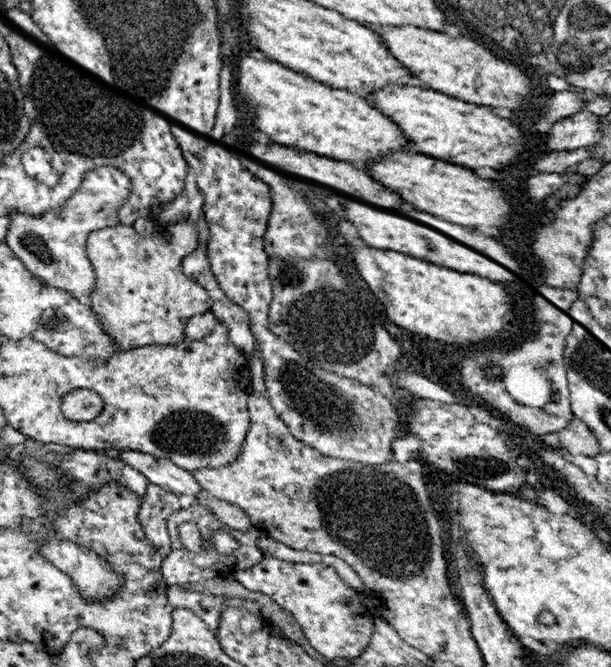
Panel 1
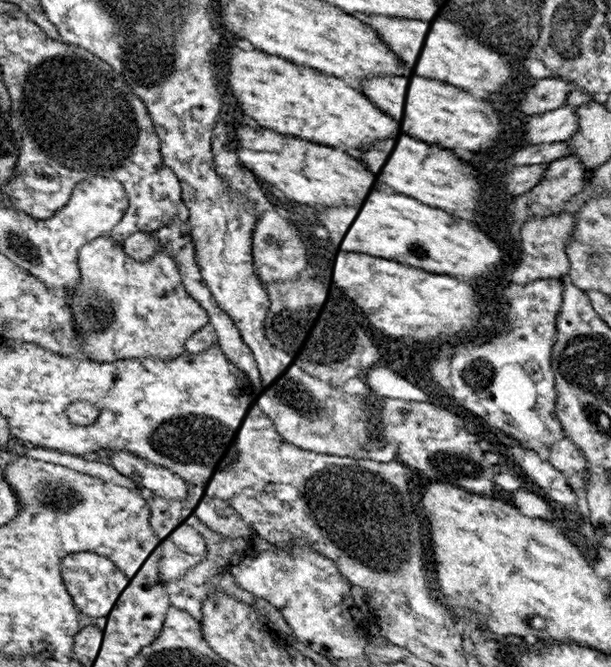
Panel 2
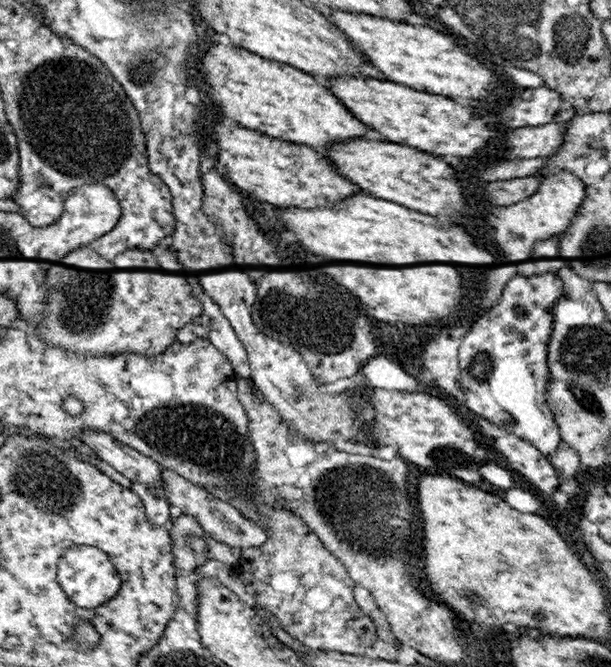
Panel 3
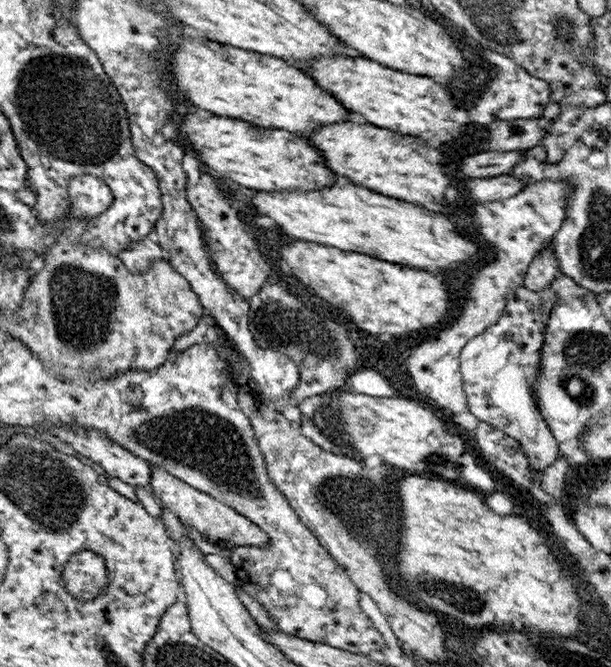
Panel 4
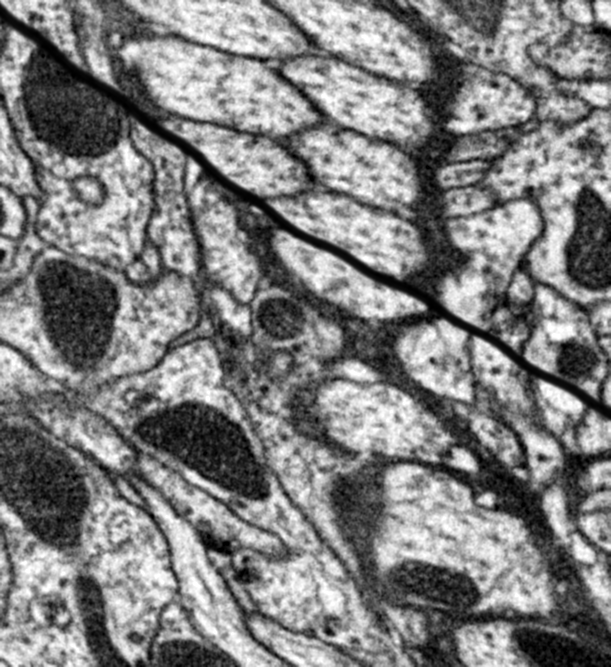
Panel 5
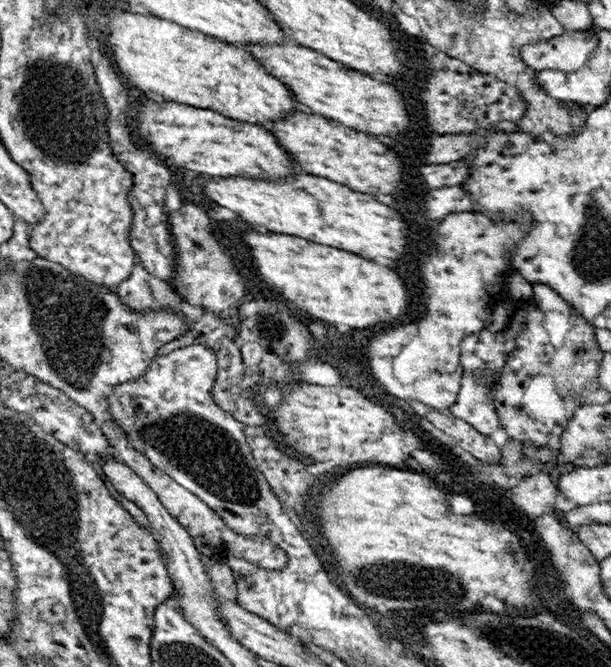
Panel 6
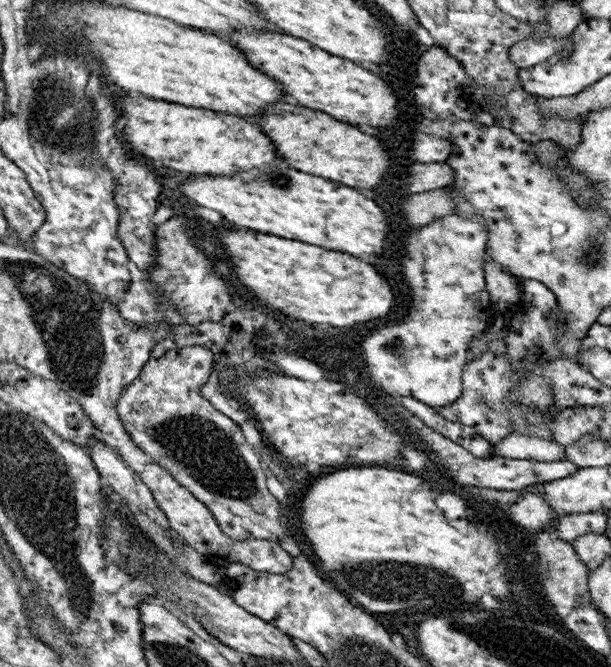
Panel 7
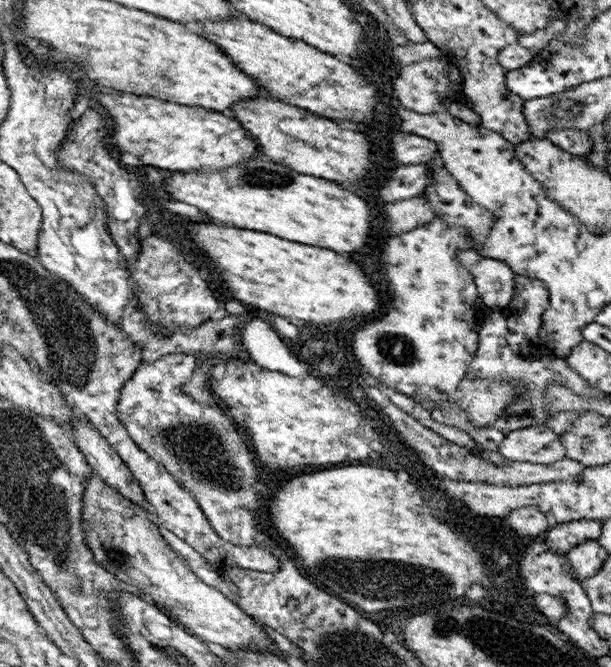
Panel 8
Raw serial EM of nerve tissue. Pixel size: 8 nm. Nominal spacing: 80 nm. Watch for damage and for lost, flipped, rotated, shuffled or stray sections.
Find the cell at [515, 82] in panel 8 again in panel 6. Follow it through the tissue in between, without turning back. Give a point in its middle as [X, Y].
[596, 86]

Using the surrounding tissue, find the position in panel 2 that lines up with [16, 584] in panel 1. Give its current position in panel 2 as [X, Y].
[19, 587]

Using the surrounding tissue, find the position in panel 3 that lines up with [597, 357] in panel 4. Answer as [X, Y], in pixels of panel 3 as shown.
[594, 355]

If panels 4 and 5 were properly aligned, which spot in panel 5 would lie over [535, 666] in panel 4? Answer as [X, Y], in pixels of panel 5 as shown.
[536, 660]

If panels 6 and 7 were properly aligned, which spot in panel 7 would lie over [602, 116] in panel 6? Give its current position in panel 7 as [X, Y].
[600, 112]

